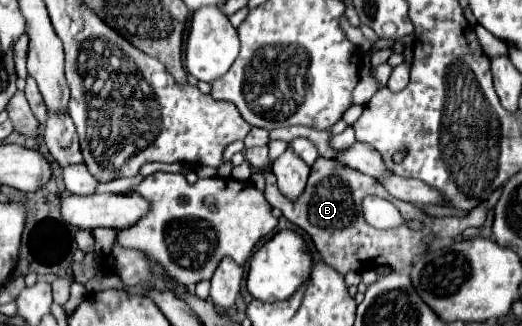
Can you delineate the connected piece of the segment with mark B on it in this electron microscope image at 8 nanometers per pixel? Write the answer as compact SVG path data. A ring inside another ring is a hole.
M319 157L313 165L313 173L309 177L309 183L305 187L305 193L297 199L297 201L287 201L279 189L277 189L277 181L275 175L271 171L263 171L265 177L265 197L267 201L281 209L281 213L295 225L299 225L305 233L311 235L317 251L321 253L323 261L327 265L331 265L337 273L345 275L347 271L367 271L367 269L377 269L381 265L389 265L395 271L403 271L403 269L411 269L411 265L417 261L419 255L423 255L423 251L427 249L421 239L427 235L437 235L439 239L453 239L457 235L461 235L463 229L467 227L481 227L485 223L487 217L487 209L485 207L477 207L473 209L469 215L465 217L429 217L425 213L421 213L413 203L405 203L395 199L393 195L389 195L379 183L377 179L373 181L373 177L367 177L335 159L325 159ZM365 195L379 195L383 199L389 199L405 219L419 219L423 221L423 229L421 231L411 231L407 227L397 227L397 229L389 229L389 231L381 231L375 229L371 225L367 225L367 221L363 219L363 211L361 211L361 199Z

